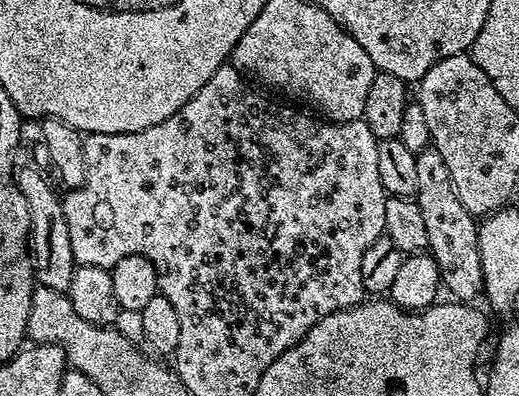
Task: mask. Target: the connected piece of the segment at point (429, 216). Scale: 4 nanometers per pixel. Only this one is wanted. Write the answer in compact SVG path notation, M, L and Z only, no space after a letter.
M452 190L446 192L421 192L415 196L417 215L427 230L427 242L431 255L437 262L440 272L440 283L453 297L461 302L469 302L473 295L482 291L481 263L477 250L477 232L475 220L469 215L457 193Z

